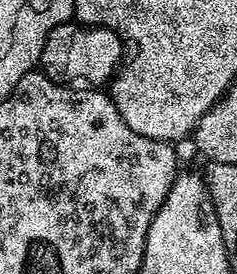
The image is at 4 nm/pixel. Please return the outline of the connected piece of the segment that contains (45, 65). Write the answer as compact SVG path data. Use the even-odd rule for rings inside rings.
M70 20L54 27L54 31L50 31L44 44L41 44L38 69L54 83L67 89L103 90L116 76L125 53L124 42L114 31L101 25L81 25Z

